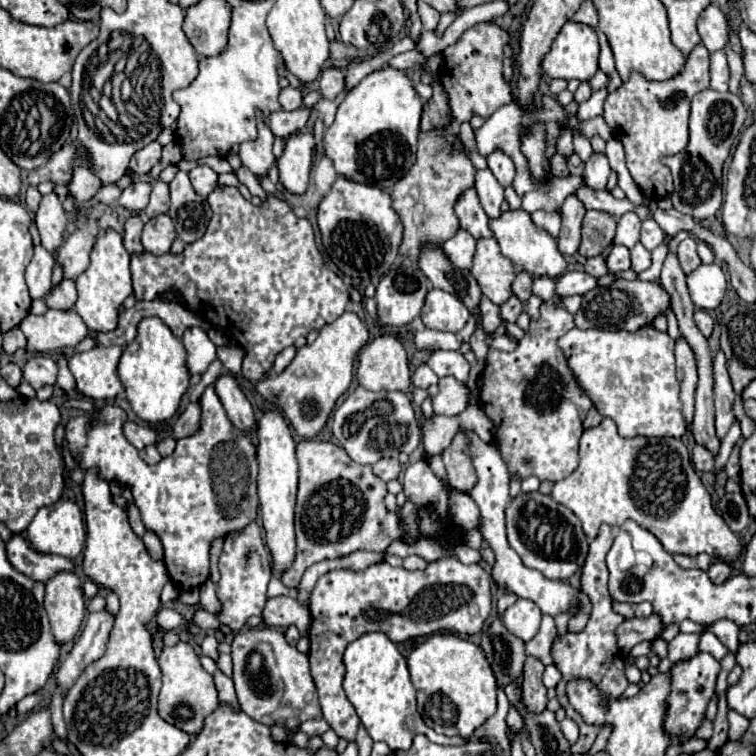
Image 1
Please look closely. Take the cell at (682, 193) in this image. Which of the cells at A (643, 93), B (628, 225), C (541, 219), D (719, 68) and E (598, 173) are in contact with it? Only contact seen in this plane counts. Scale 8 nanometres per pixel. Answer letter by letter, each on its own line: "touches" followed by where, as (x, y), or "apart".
A: touches (685, 146)
B: apart
C: apart
D: touches (718, 90)
E: apart

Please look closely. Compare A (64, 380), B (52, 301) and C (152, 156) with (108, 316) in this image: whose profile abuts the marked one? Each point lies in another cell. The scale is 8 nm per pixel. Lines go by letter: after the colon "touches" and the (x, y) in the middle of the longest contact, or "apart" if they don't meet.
A: apart
B: touches (77, 294)
C: apart

